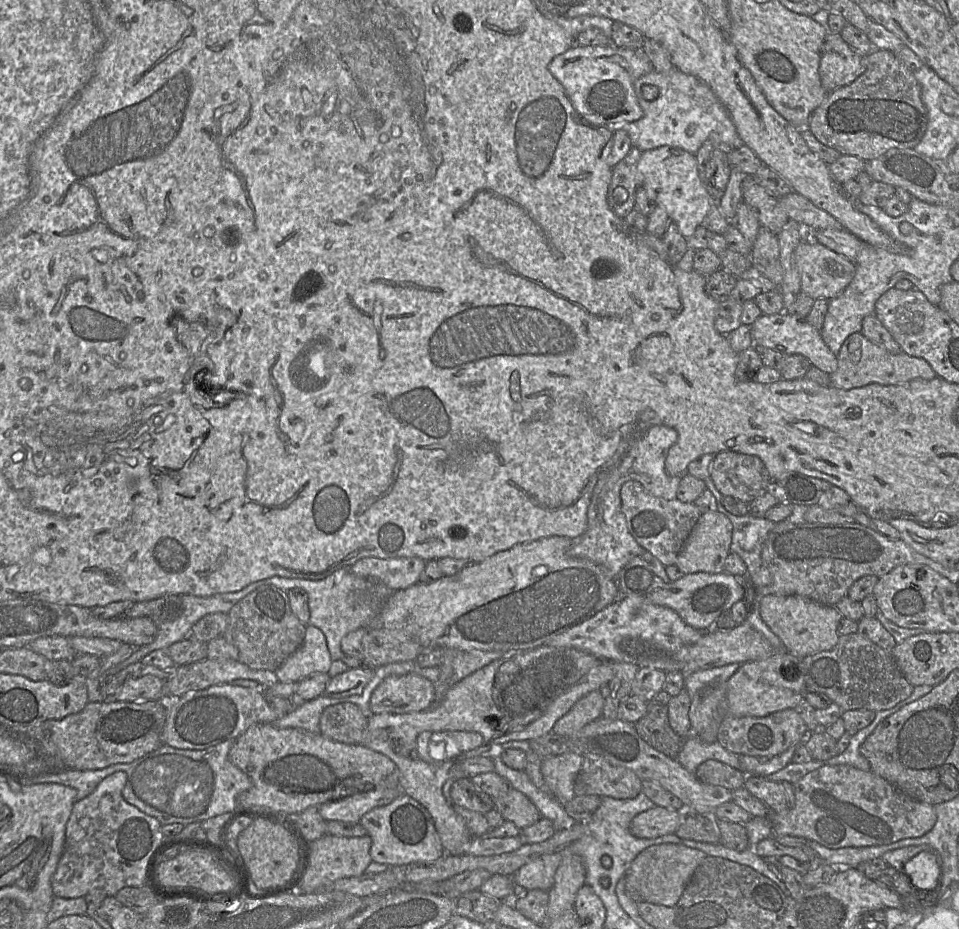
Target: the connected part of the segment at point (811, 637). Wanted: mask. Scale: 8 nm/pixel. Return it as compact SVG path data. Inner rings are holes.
M798 595L763 596L759 602L760 616L779 637L782 648L800 659L831 650L839 640L838 625L843 616L834 606L827 606Z

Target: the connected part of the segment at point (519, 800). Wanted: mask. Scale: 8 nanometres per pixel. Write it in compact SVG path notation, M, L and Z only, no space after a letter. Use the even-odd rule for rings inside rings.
M509 788L507 792L493 800L504 821L512 822L519 830L536 823L540 818L536 806L520 791Z

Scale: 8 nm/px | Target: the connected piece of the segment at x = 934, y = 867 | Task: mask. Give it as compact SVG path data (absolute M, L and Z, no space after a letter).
M926 850L905 864L905 874L918 889L932 888L941 878L940 861L933 850Z

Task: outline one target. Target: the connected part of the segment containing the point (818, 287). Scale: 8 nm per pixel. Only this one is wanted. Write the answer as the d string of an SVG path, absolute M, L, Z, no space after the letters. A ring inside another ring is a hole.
M812 239L799 243L795 259L801 292L814 300L829 300L838 296L850 284L856 272L855 262Z

